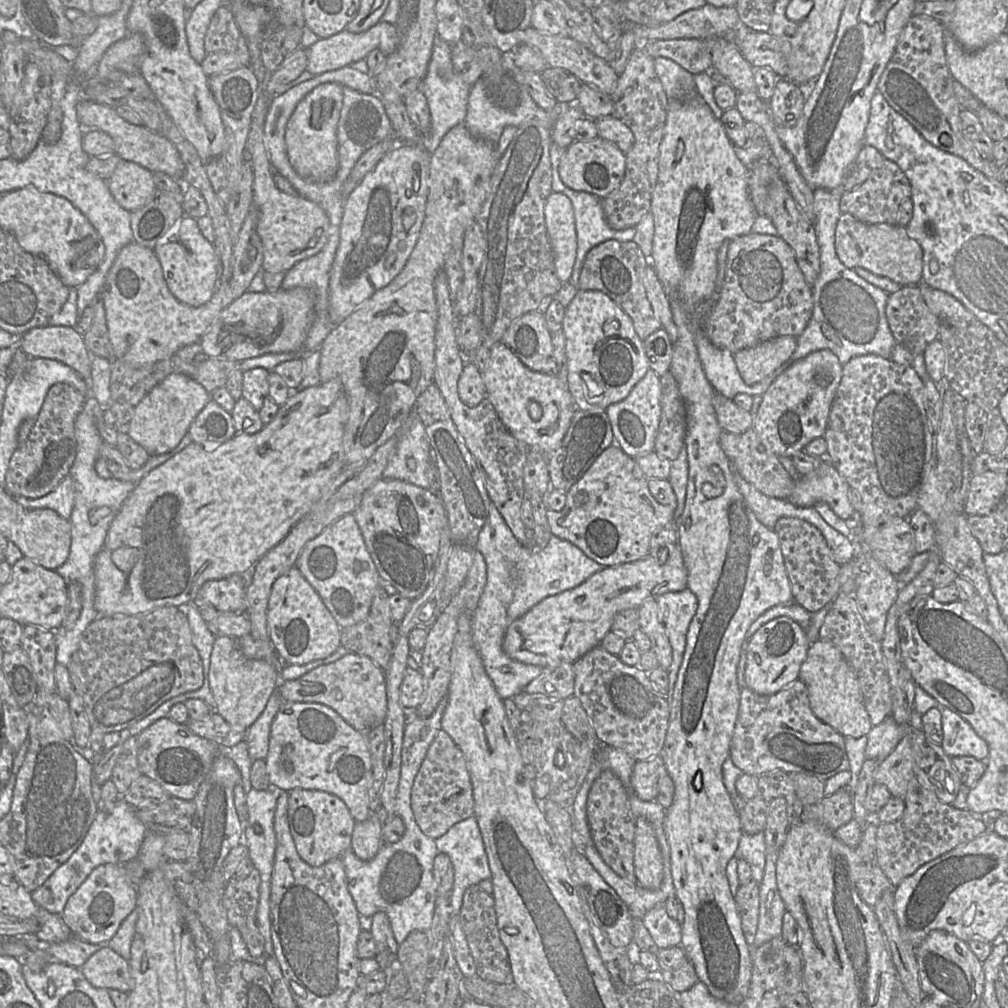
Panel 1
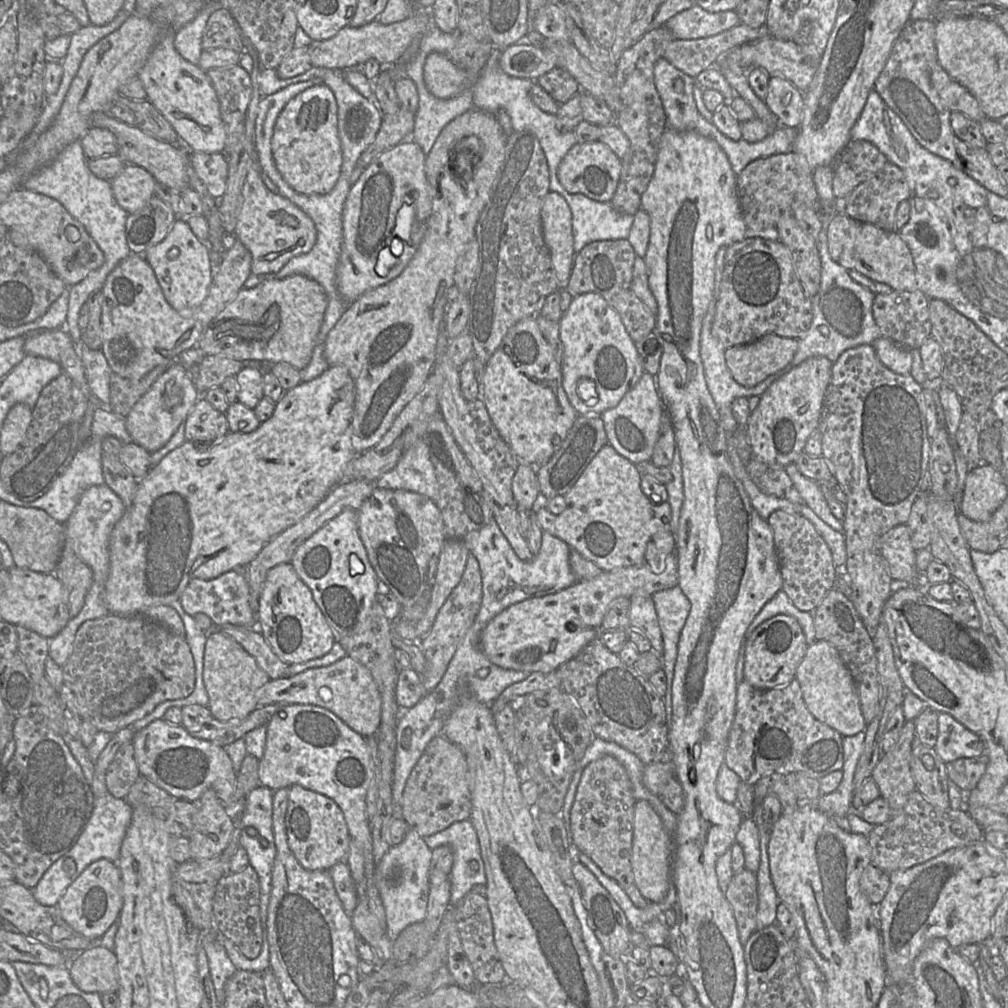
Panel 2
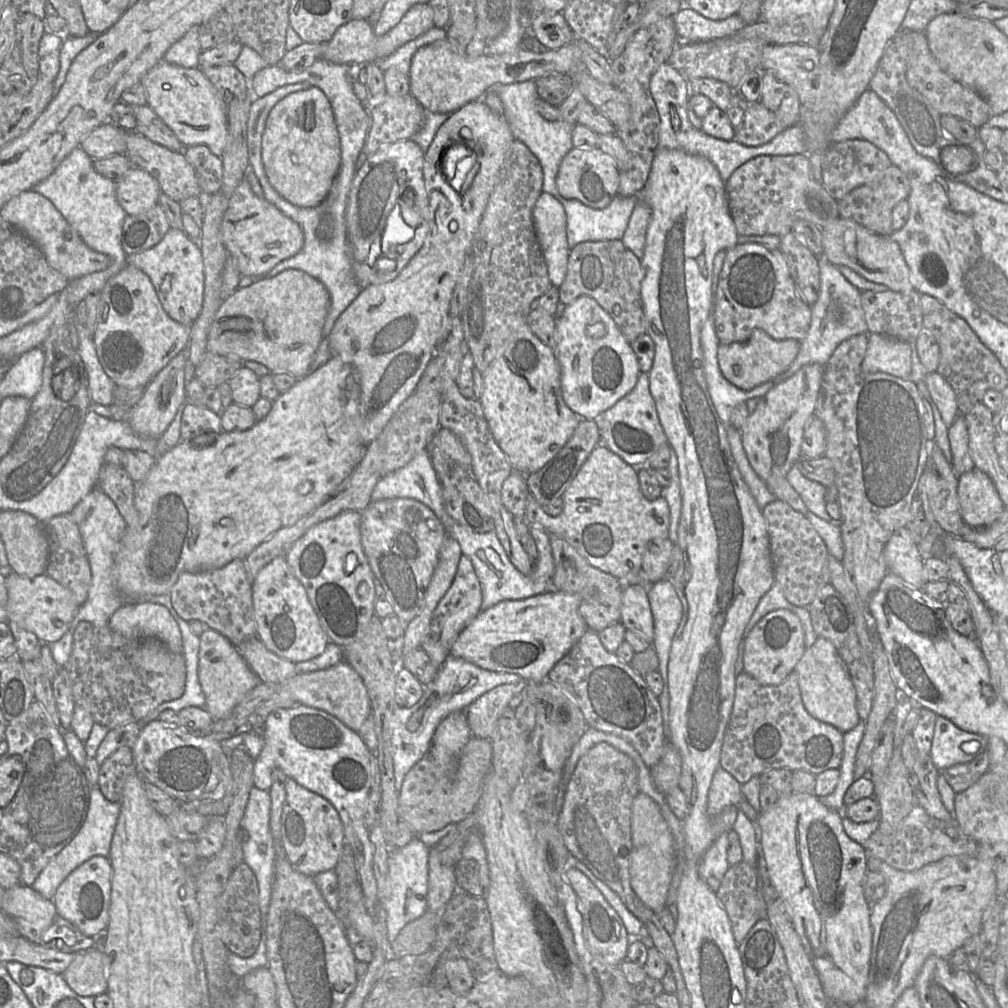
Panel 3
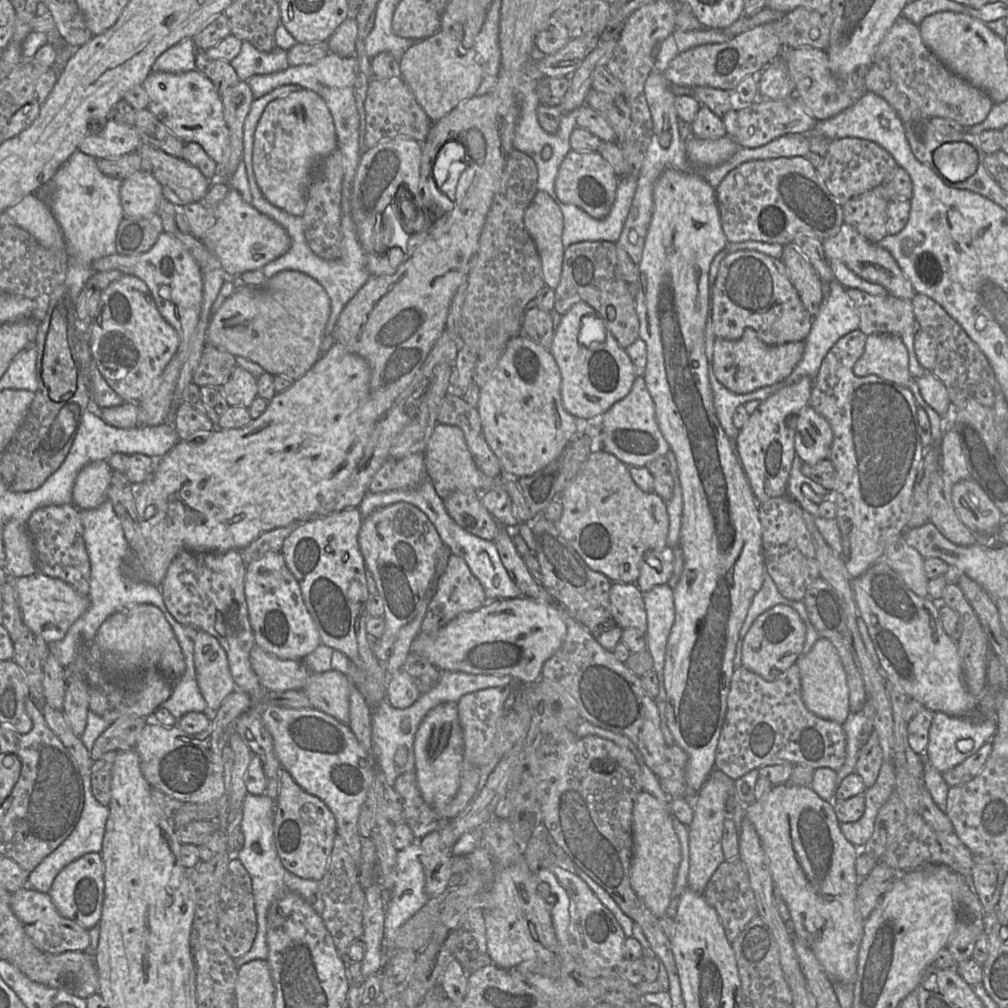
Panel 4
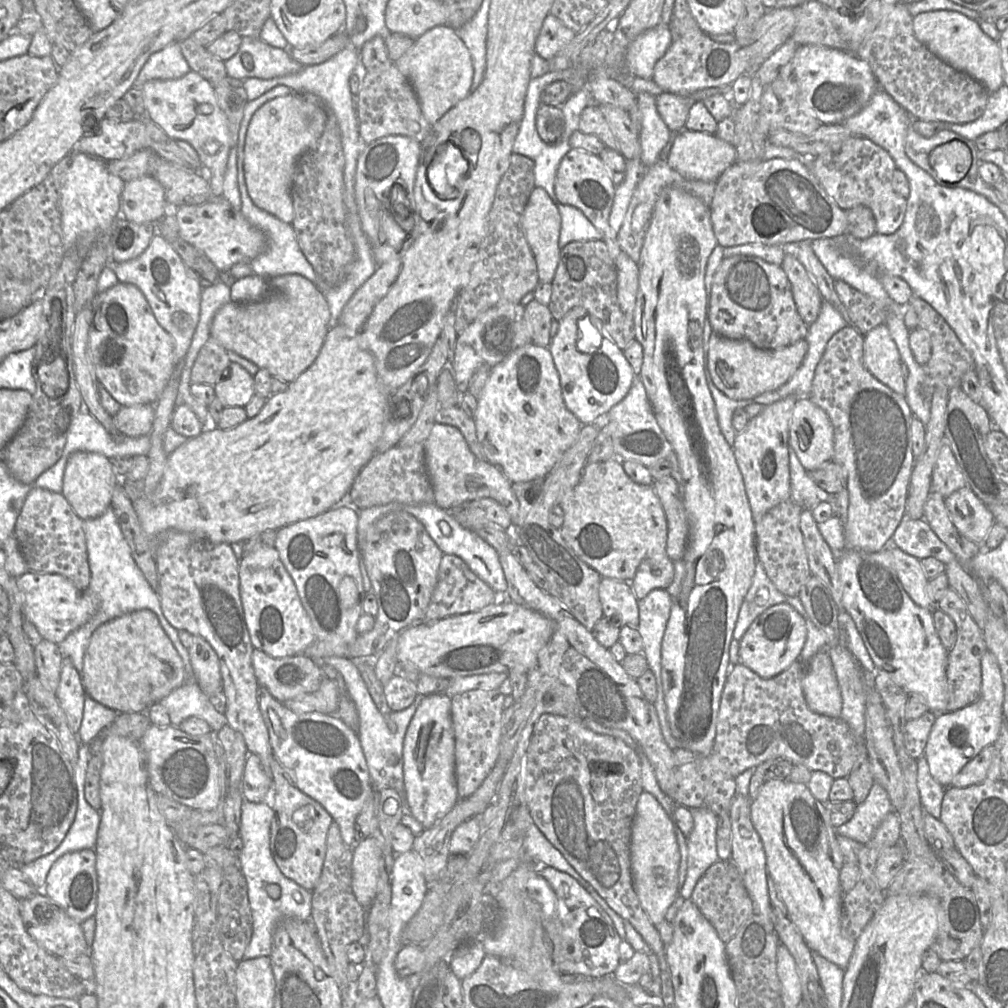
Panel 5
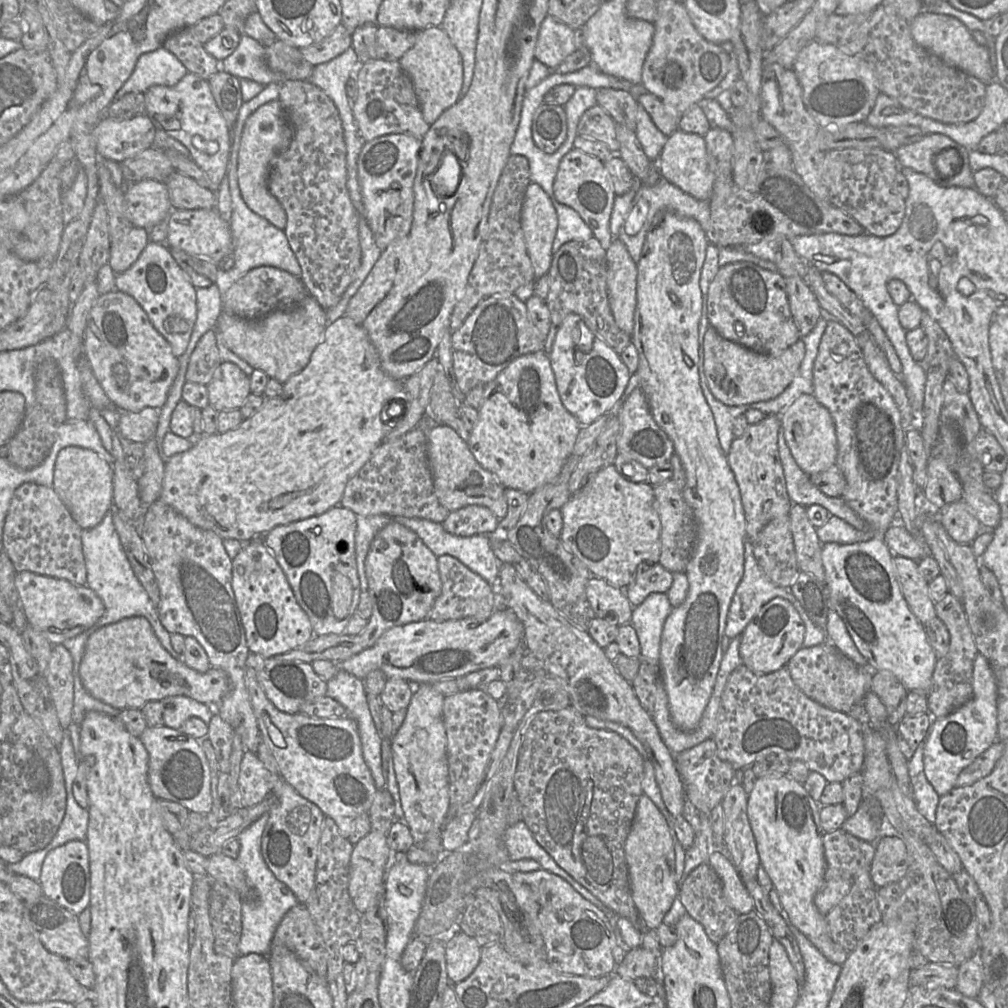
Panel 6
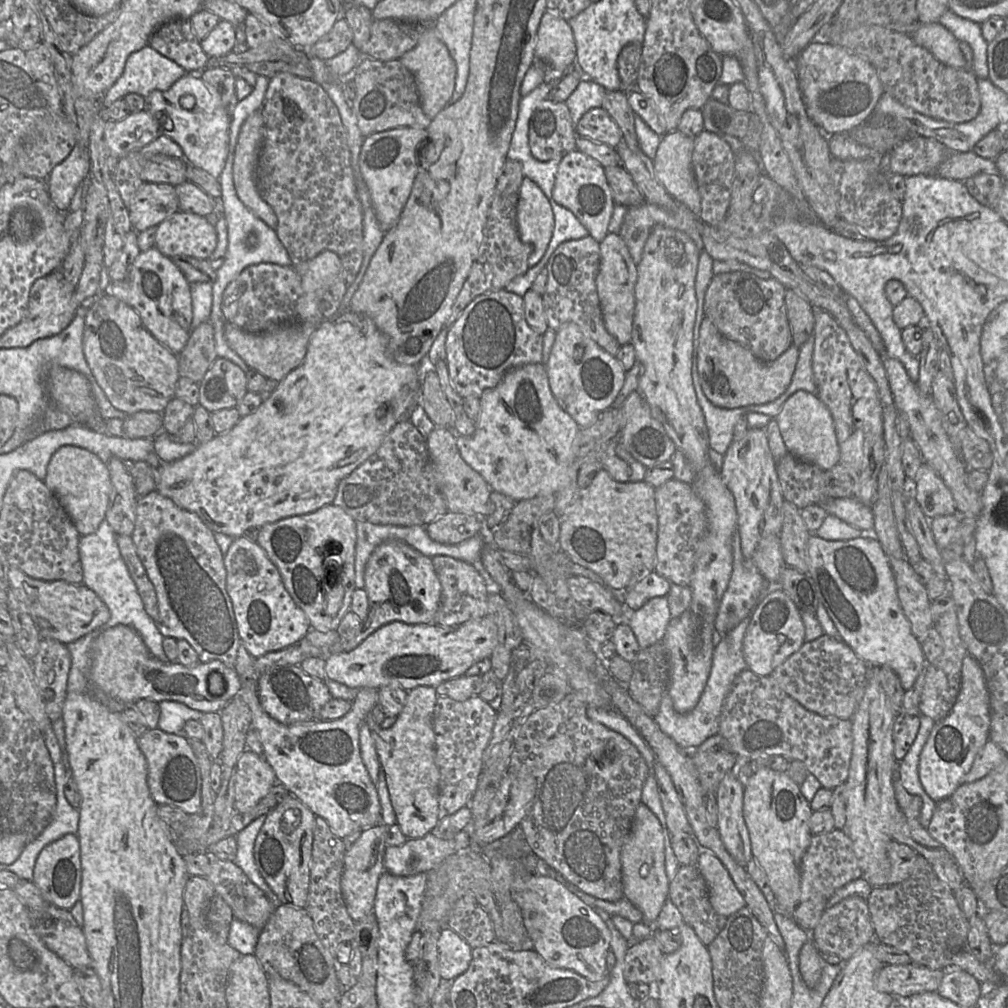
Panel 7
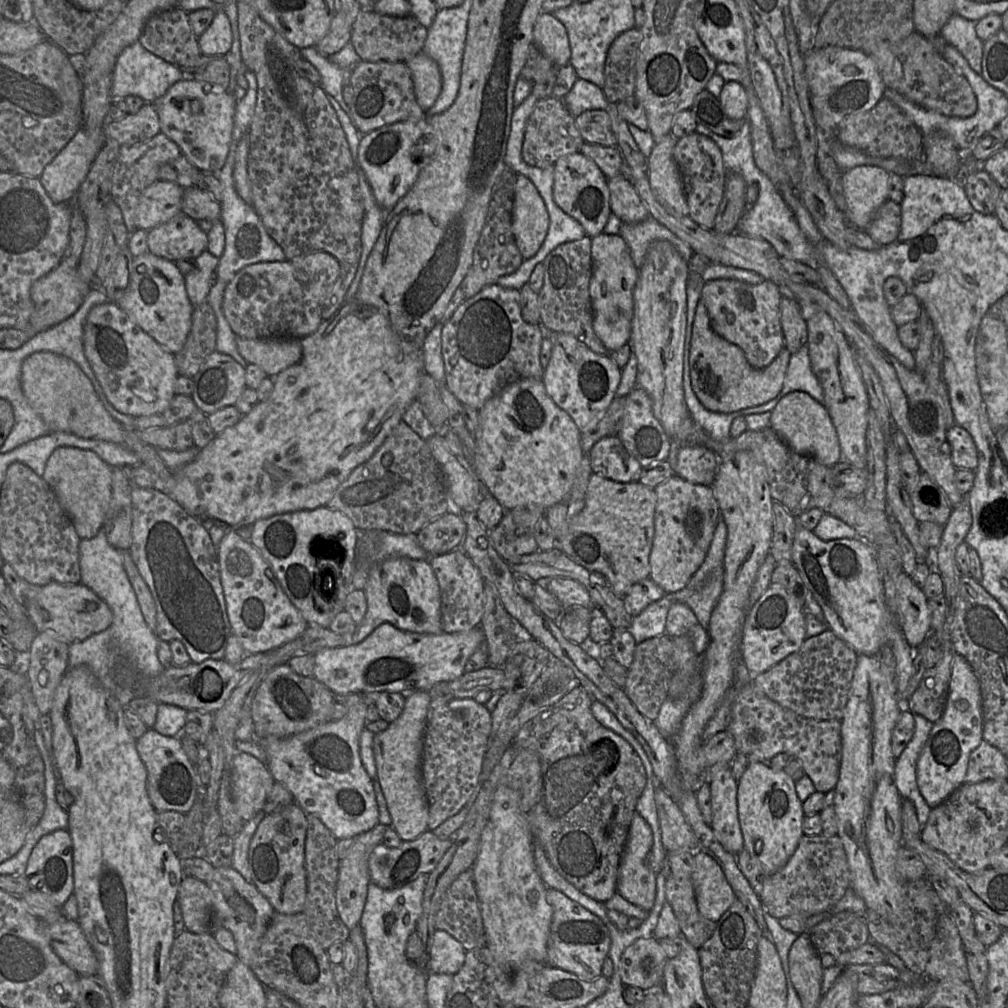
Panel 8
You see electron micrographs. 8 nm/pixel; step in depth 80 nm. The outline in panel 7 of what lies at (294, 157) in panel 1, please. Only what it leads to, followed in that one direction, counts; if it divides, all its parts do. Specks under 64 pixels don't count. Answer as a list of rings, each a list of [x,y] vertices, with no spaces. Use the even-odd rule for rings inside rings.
[[[261,110],[253,112],[241,126],[233,164],[235,189],[242,203],[269,227],[276,230],[278,219],[259,194],[256,168],[263,145],[264,118]]]

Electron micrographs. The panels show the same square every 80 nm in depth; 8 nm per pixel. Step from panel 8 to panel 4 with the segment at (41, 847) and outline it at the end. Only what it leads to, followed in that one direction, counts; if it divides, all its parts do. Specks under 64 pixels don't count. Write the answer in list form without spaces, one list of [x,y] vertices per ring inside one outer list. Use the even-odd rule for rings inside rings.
[[[88,853],[64,867],[55,877],[48,893],[59,914],[86,930],[97,925],[104,899],[104,863],[100,853]]]

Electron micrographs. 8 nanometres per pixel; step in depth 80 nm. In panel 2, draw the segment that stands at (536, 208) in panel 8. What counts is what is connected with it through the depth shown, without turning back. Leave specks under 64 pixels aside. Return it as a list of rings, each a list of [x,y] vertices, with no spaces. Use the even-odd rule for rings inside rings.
[[[549,192],[546,195],[541,208],[541,223],[556,279],[560,284],[566,284],[576,253],[571,209],[559,193]]]

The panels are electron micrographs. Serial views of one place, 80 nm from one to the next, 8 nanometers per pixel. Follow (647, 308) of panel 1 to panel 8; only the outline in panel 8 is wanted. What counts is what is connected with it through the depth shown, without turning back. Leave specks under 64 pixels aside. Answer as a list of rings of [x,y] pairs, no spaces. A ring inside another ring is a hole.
[[[584,236],[580,240],[558,245],[543,260],[543,285],[538,292],[540,325],[553,334],[568,333],[584,343],[596,354],[610,356],[593,330],[593,313],[589,295],[592,275],[591,238]]]

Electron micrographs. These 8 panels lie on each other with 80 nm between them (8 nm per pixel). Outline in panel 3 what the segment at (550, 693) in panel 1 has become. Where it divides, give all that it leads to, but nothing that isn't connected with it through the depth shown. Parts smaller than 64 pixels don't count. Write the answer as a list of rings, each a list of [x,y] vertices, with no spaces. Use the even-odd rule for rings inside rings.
[[[521,680],[518,683],[497,686],[471,703],[464,712],[472,737],[490,739],[496,721],[508,708],[510,700],[521,694],[529,683]]]

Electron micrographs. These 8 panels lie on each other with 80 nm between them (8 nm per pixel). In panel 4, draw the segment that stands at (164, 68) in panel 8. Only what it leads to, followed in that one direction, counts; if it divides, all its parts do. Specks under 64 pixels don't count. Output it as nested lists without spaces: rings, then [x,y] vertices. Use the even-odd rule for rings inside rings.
[[[184,38],[165,50],[153,63],[151,72],[180,73],[196,69],[198,48],[193,38]]]

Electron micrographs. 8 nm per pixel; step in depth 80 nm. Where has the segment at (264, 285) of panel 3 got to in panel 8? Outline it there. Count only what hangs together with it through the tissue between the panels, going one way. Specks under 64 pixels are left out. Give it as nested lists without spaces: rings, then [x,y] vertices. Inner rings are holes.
[[[236,337],[239,354],[249,364],[258,365],[270,378],[297,364],[302,357],[302,338],[274,337],[246,339]]]

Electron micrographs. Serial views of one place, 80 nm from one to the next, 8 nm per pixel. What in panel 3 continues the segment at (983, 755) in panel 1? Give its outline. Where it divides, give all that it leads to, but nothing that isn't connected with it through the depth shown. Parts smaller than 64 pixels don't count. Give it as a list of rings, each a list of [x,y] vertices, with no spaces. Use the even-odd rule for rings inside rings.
[[[938,715],[928,754],[936,768],[941,771],[973,760],[986,746],[987,740],[982,735],[965,731],[950,719]]]

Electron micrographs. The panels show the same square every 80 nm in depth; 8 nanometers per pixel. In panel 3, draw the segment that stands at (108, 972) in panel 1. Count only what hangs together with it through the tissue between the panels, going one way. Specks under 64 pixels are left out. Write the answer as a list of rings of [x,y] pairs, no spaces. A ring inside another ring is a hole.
[[[95,946],[75,954],[75,958],[63,973],[68,986],[83,997],[105,994],[108,988],[109,956],[102,948]]]

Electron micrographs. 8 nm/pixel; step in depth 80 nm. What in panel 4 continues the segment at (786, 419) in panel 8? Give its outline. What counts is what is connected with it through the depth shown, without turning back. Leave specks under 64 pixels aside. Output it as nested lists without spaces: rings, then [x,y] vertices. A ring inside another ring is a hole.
[[[812,406],[804,407],[797,416],[794,447],[796,456],[806,464],[828,459],[833,432],[828,421]]]

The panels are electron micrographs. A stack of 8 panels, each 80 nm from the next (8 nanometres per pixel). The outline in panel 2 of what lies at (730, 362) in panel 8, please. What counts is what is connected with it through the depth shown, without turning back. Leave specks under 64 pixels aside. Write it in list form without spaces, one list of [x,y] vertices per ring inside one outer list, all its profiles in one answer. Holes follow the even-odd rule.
[[[766,334],[749,344],[726,348],[724,357],[733,379],[750,388],[784,369],[793,359],[798,339]]]

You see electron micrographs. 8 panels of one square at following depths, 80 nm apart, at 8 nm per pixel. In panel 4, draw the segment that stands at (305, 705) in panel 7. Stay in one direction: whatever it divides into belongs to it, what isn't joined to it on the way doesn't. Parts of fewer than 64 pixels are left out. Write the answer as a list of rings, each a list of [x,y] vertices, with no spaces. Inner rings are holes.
[[[257,644],[250,651],[251,666],[268,692],[302,690],[312,674],[303,660],[280,659]]]

